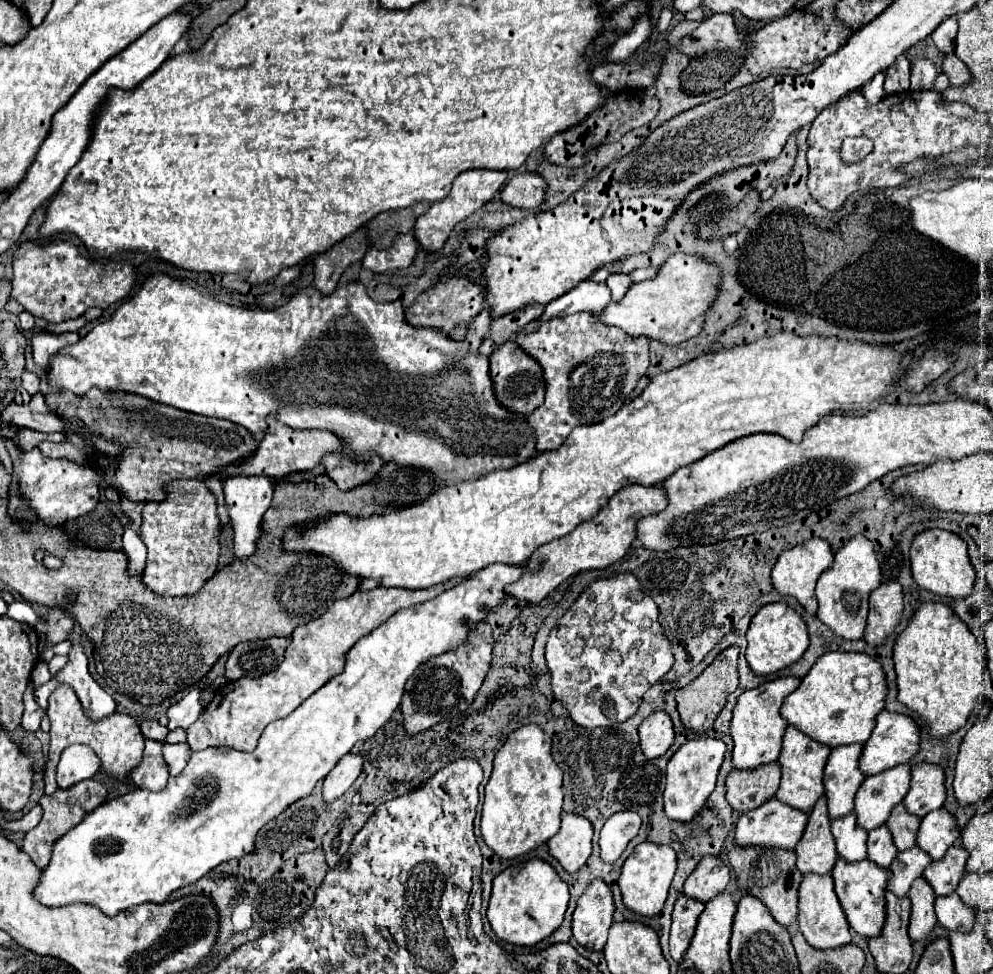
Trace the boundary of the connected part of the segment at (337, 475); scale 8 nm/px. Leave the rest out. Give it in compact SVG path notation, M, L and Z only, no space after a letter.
M338 450L328 454L322 460L322 466L340 490L350 490L362 482L372 480L372 476L380 472L382 460L378 460L378 456L370 456L370 464L354 464L354 460L346 460L346 456L342 456L342 450Z

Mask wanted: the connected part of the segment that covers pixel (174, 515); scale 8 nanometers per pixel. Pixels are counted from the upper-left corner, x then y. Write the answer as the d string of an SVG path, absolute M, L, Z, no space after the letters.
M174 482L164 502L146 502L142 510L142 540L148 546L148 562L142 574L144 584L166 596L192 596L214 576L220 558L220 518L216 498L202 482Z

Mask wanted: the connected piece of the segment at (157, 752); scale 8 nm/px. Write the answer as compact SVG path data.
M146 740L142 762L130 772L132 782L138 788L160 790L166 788L168 782L168 764L162 758L162 744L154 740Z

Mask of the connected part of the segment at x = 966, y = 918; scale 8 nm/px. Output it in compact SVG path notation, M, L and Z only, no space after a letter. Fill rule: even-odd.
M952 892L950 896L942 896L942 898L938 896L934 906L936 906L936 918L940 926L948 930L962 930L962 932L970 932L974 928L976 910L964 904L956 896L956 892Z

